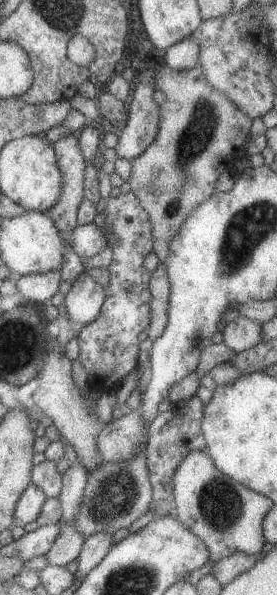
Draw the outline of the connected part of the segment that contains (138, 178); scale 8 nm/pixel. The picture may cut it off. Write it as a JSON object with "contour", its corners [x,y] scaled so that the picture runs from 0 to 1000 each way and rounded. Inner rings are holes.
{"contour":[[[718,106],[693,116],[650,119],[585,108],[556,131],[556,151],[578,151],[599,161],[596,171],[570,176],[570,220],[556,237],[469,272],[455,303],[469,321],[534,360],[552,398],[549,420],[574,437],[560,454],[542,457],[534,474],[542,543],[520,565],[545,573],[588,561],[606,539],[614,477],[599,430],[610,427],[610,408],[682,363],[682,355],[776,323],[776,303],[791,292],[852,292],[852,271],[874,257],[841,242],[895,237],[884,229],[906,227],[910,207],[910,198],[888,197],[830,165],[747,138]]]}

